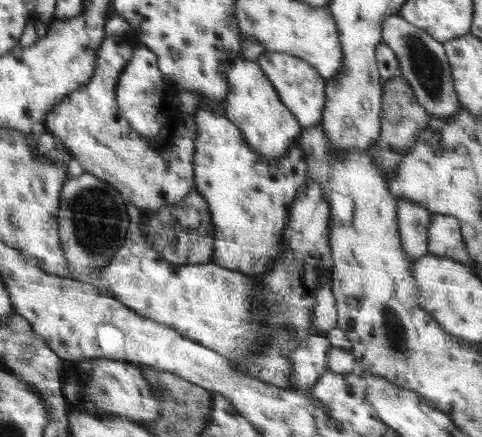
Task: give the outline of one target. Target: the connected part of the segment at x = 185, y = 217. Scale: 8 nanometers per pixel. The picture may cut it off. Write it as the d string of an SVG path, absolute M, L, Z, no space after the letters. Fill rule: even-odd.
M195 189L191 190L179 204L163 206L157 212L142 212L138 226L147 235L149 244L165 259L176 265L205 264L214 254L214 232L212 213L207 201Z

